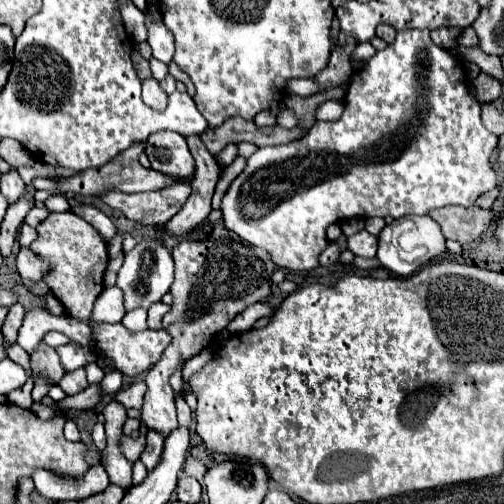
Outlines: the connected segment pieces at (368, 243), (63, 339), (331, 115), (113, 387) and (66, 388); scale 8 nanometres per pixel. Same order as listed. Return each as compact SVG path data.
M361 230L357 234L353 234L351 238L347 238L347 248L355 254L355 256L363 256L363 258L373 258L377 252L377 238L373 234L369 234L367 230Z
M50 331L44 336L43 341L47 344L52 344L53 348L57 348L61 345L68 344L70 339L62 333Z
M327 100L317 108L315 118L317 120L337 120L341 114L343 114L343 102L341 100Z
M109 372L109 374L105 374L105 378L101 380L101 384L99 384L99 394L101 396L111 396L111 394L115 394L119 388L121 388L121 374L119 372Z
M79 368L79 370L75 370L75 372L67 372L67 374L61 378L59 386L61 386L63 392L69 394L69 396L85 390L85 388L89 386L89 384L87 384L87 378L85 378L85 370Z

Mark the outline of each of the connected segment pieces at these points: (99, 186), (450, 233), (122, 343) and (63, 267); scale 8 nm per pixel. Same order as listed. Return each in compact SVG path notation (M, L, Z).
M135 144L135 146L127 148L125 152L117 154L109 164L105 164L101 168L89 168L89 170L85 170L85 172L73 176L73 178L67 178L67 180L59 182L59 184L49 180L49 178L35 178L33 186L37 190L55 190L55 188L59 188L63 194L67 194L71 190L77 196L99 196L99 194L103 194L107 190L121 190L121 192L127 192L127 194L131 194L131 192L147 192L147 190L161 190L161 188L177 182L177 180L173 180L169 176L163 176L163 174L151 170L151 168L143 168L139 164L139 160L137 160L141 152L143 152L143 144Z
M445 206L429 212L429 216L441 224L447 240L457 240L461 244L475 242L495 222L495 212L483 210L479 206Z
M91 324L93 328L93 338L95 338L95 348L97 352L105 354L107 358L111 358L117 366L117 370L125 376L137 376L141 372L145 372L147 368L151 368L153 364L157 364L157 360L161 360L165 348L171 344L171 336L165 330L145 330L145 332L129 332L123 328L123 324Z
M51 212L45 222L37 226L37 240L31 244L31 250L51 264L51 270L43 278L51 292L61 300L67 314L77 320L87 322L93 304L103 290L103 272L107 268L107 244L97 234L97 230L87 224L83 218L73 212Z

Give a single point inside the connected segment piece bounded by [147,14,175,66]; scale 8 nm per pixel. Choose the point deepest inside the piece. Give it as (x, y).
(160, 38)

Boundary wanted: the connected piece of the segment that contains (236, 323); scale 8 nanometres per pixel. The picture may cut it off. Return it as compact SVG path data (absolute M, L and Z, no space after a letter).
M251 304L245 312L241 312L235 320L231 320L229 322L229 326L227 326L227 330L231 332L231 334L241 334L241 332L245 332L245 330L251 330L253 328L253 324L259 320L259 318L263 318L263 316L273 316L273 310L267 306L267 304Z

